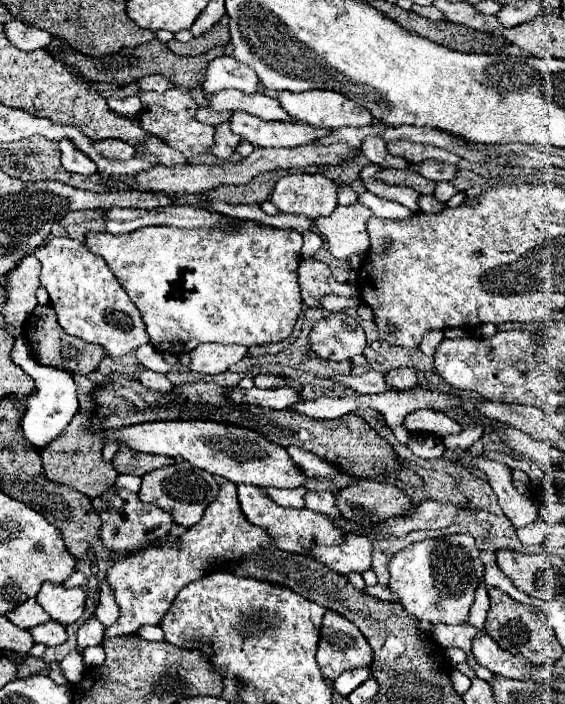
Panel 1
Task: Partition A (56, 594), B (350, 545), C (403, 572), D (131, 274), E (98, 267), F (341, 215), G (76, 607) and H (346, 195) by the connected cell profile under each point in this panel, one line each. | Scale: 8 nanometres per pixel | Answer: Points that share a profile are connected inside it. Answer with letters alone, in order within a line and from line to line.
A G
B
C
D
E
F
H

